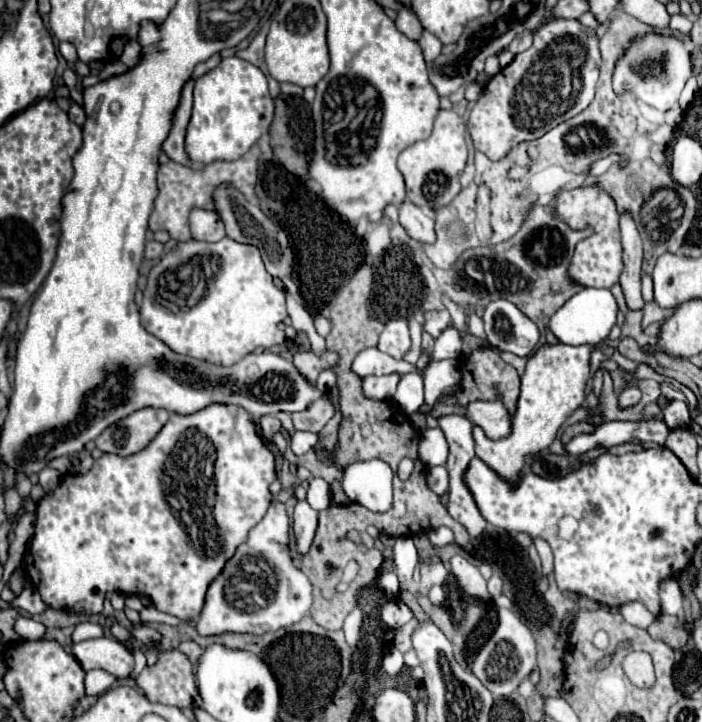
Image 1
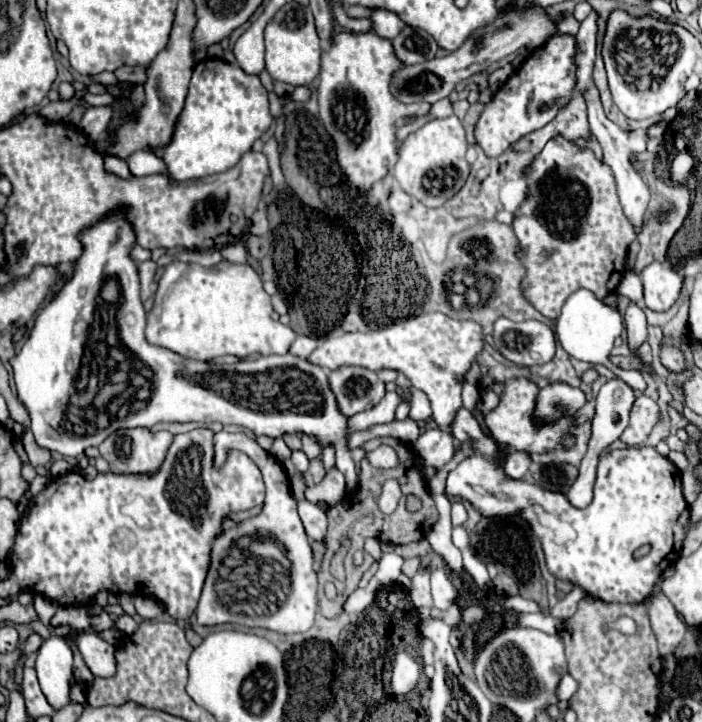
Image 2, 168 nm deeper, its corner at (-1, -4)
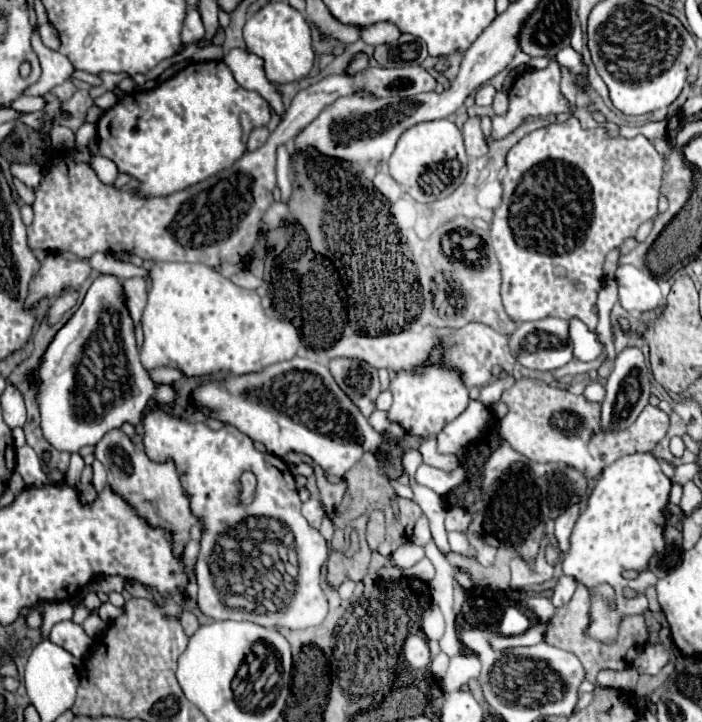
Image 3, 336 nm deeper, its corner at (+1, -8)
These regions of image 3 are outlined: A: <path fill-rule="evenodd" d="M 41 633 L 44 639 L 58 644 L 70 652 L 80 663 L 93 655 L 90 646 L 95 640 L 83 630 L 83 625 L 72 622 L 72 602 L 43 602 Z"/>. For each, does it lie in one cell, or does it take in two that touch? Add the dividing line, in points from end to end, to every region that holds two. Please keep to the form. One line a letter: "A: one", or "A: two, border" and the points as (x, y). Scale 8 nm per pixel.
A: two, border (71, 619), (58, 621), (49, 630), (49, 638)

